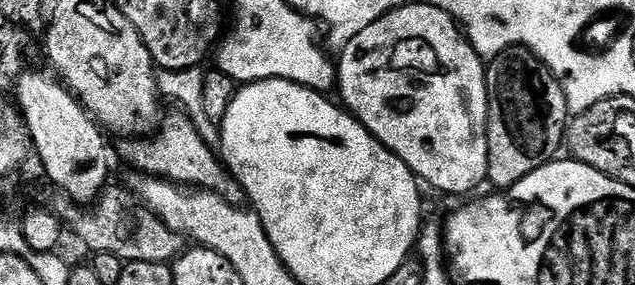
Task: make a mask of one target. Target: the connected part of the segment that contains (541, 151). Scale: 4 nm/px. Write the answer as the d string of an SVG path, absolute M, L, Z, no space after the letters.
M524 47L503 51L485 65L485 96L487 181L494 190L504 191L560 154L571 114L557 76Z

